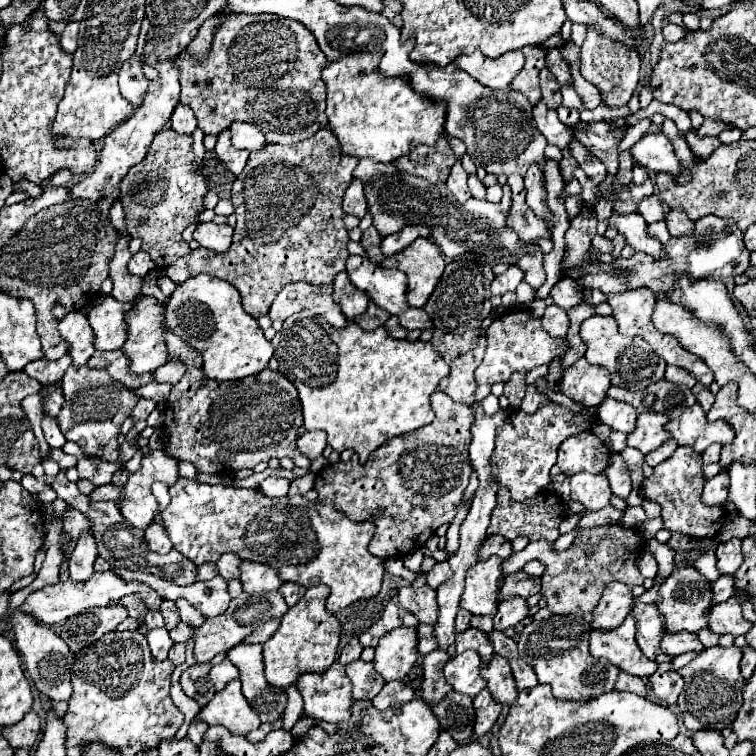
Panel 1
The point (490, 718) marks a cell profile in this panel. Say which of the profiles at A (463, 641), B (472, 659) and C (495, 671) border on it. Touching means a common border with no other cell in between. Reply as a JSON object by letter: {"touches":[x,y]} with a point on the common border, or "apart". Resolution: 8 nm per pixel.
{"A":"apart","B":{"touches":[479,691]},"C":{"touches":[492,696]}}

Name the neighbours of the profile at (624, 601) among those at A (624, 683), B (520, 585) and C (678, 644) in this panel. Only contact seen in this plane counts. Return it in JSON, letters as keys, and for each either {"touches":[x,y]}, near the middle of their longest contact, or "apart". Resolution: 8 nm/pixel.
{"A":"apart","B":"apart","C":"apart"}

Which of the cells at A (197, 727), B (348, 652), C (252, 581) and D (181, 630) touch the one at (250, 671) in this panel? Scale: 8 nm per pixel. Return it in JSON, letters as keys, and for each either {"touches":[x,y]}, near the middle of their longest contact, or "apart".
{"A":"apart","B":"apart","C":"apart","D":"apart"}

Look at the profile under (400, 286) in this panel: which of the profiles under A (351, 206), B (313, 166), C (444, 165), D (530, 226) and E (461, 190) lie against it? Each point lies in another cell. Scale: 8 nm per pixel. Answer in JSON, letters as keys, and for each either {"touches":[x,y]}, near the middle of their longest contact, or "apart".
{"A":"apart","B":{"touches":[346,262]},"C":"apart","D":"apart","E":"apart"}

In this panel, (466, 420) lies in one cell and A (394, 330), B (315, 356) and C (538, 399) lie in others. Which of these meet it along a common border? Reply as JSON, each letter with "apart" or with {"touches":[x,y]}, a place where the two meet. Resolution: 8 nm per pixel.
{"A":"apart","B":{"touches":[406,433]},"C":"apart"}

